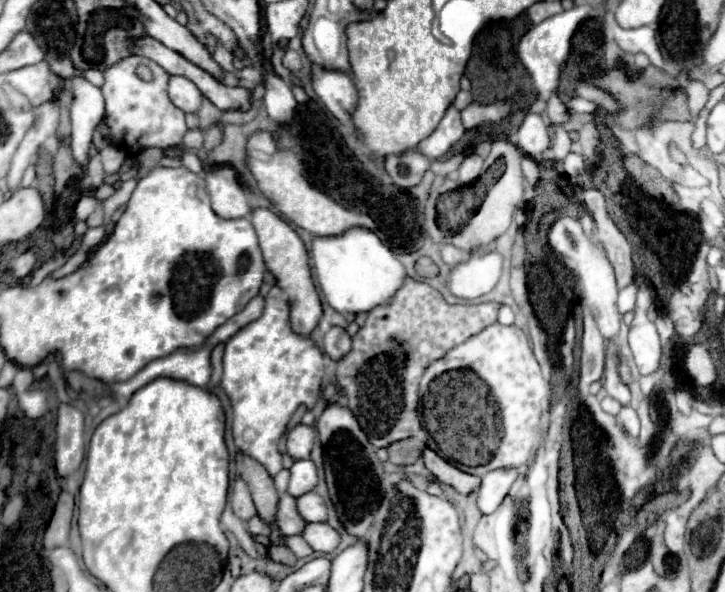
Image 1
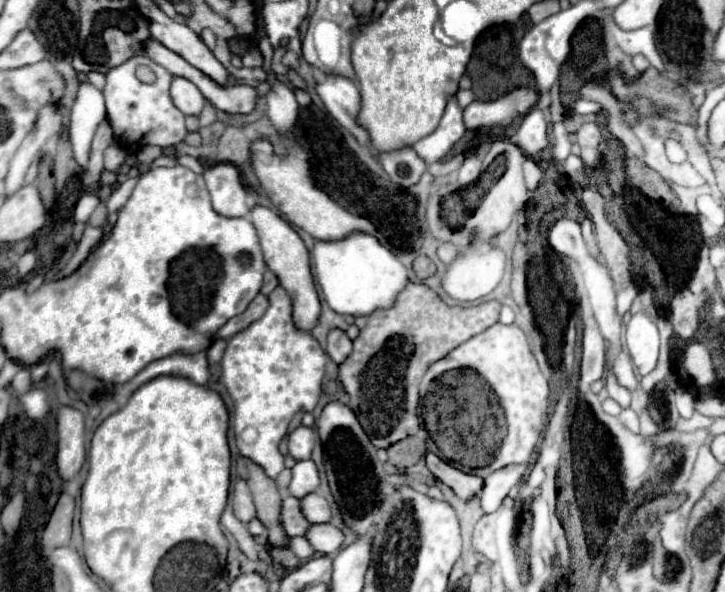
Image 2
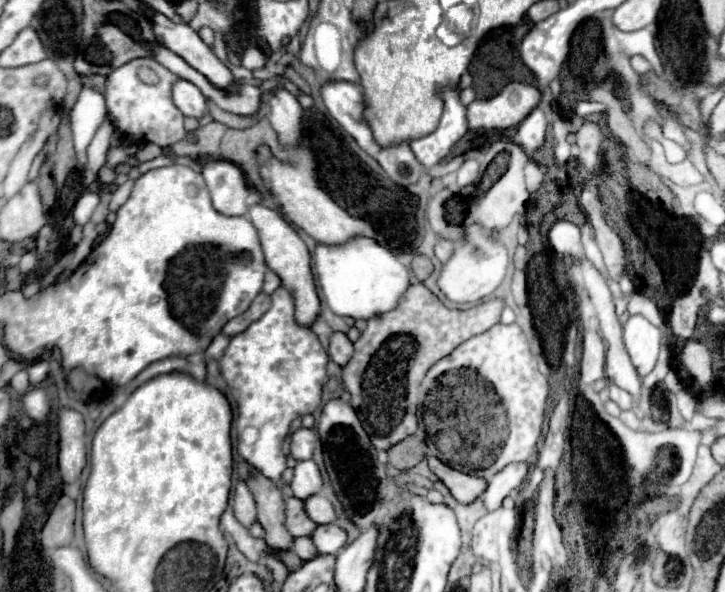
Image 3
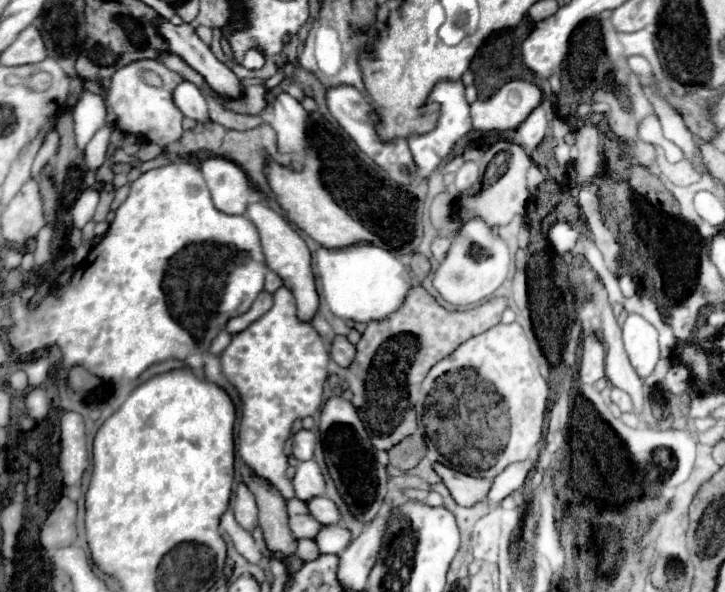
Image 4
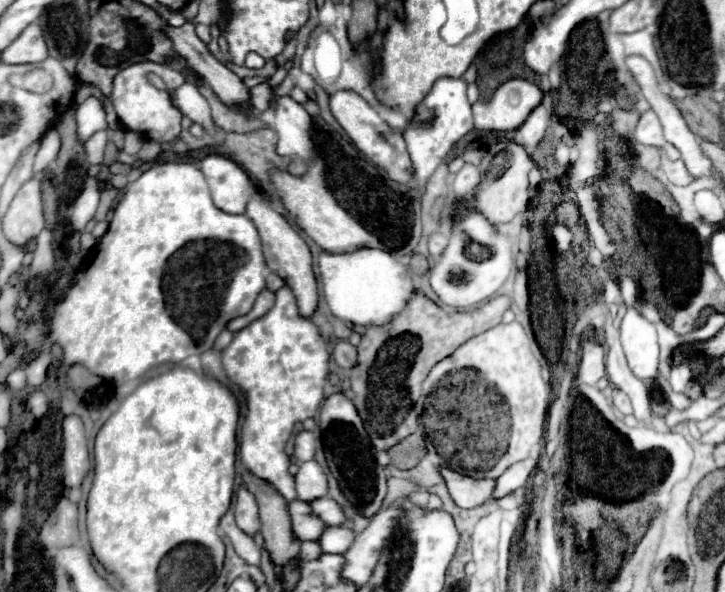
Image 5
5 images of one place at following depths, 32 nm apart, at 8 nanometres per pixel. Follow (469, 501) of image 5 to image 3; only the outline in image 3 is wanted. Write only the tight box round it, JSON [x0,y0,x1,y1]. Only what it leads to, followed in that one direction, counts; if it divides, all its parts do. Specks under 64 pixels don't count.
[428,456,486,504]

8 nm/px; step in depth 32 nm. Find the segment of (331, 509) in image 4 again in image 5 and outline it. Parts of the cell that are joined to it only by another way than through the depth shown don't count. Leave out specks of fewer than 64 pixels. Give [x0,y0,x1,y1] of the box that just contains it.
[310,498,346,526]

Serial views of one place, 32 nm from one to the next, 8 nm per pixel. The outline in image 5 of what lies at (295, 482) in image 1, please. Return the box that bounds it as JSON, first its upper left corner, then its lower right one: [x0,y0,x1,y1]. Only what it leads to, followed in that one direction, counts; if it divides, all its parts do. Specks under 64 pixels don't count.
[294,460,328,502]

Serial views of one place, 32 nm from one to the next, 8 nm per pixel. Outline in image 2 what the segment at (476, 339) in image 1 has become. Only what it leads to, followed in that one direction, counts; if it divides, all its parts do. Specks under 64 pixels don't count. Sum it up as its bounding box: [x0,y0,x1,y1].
[422,324,548,478]

